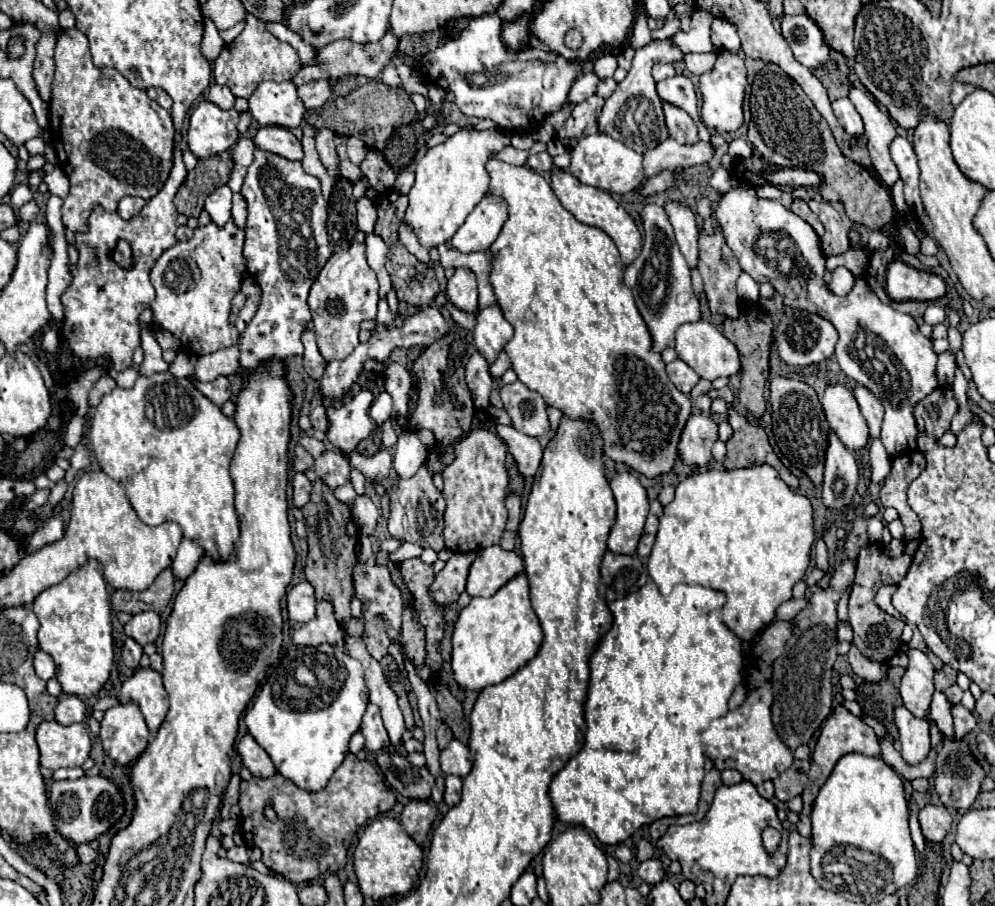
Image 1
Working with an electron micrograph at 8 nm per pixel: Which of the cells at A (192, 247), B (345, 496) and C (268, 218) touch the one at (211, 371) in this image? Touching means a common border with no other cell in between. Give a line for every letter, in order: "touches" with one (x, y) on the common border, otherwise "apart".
A: touches (217, 350)
B: apart
C: touches (239, 356)

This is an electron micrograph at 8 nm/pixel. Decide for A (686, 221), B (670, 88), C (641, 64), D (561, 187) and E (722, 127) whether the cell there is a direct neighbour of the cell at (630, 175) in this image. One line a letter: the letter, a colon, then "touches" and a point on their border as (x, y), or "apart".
A: apart
B: apart
C: touches (621, 142)
D: touches (588, 183)
E: apart

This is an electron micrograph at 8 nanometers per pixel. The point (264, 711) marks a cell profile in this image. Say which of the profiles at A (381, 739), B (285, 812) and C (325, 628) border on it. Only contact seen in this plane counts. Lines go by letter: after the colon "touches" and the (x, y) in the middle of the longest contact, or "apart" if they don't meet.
A: touches (363, 715)
B: touches (312, 791)
C: touches (319, 644)

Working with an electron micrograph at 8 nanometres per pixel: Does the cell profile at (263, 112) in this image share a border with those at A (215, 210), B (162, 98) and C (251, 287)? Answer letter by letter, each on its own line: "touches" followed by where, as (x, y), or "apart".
A: apart
B: apart
C: apart

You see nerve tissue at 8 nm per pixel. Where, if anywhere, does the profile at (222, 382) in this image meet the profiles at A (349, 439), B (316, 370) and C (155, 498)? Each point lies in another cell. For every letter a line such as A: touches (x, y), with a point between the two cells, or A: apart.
A: apart
B: apart
C: touches (203, 394)

